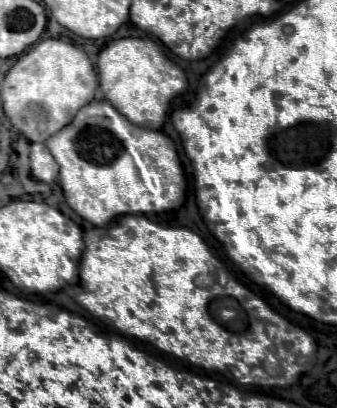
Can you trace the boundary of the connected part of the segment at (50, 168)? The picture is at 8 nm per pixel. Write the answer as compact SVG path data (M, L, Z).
M33 142L31 150L29 150L29 166L31 166L31 174L33 178L45 182L45 184L53 184L57 178L57 162L53 160L51 152L47 150L47 146L43 142Z

